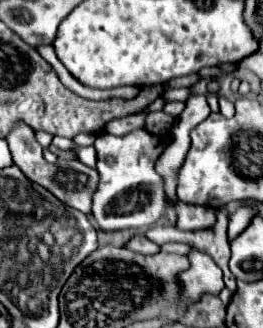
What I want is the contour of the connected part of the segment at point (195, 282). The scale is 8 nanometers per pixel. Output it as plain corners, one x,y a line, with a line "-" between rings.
191,248
193,254
189,254
191,268
181,274
179,282
183,284
183,290
179,294
179,306
185,308
189,302
197,302
203,294
219,294
225,284
223,284
223,272
221,268
213,262
211,256

